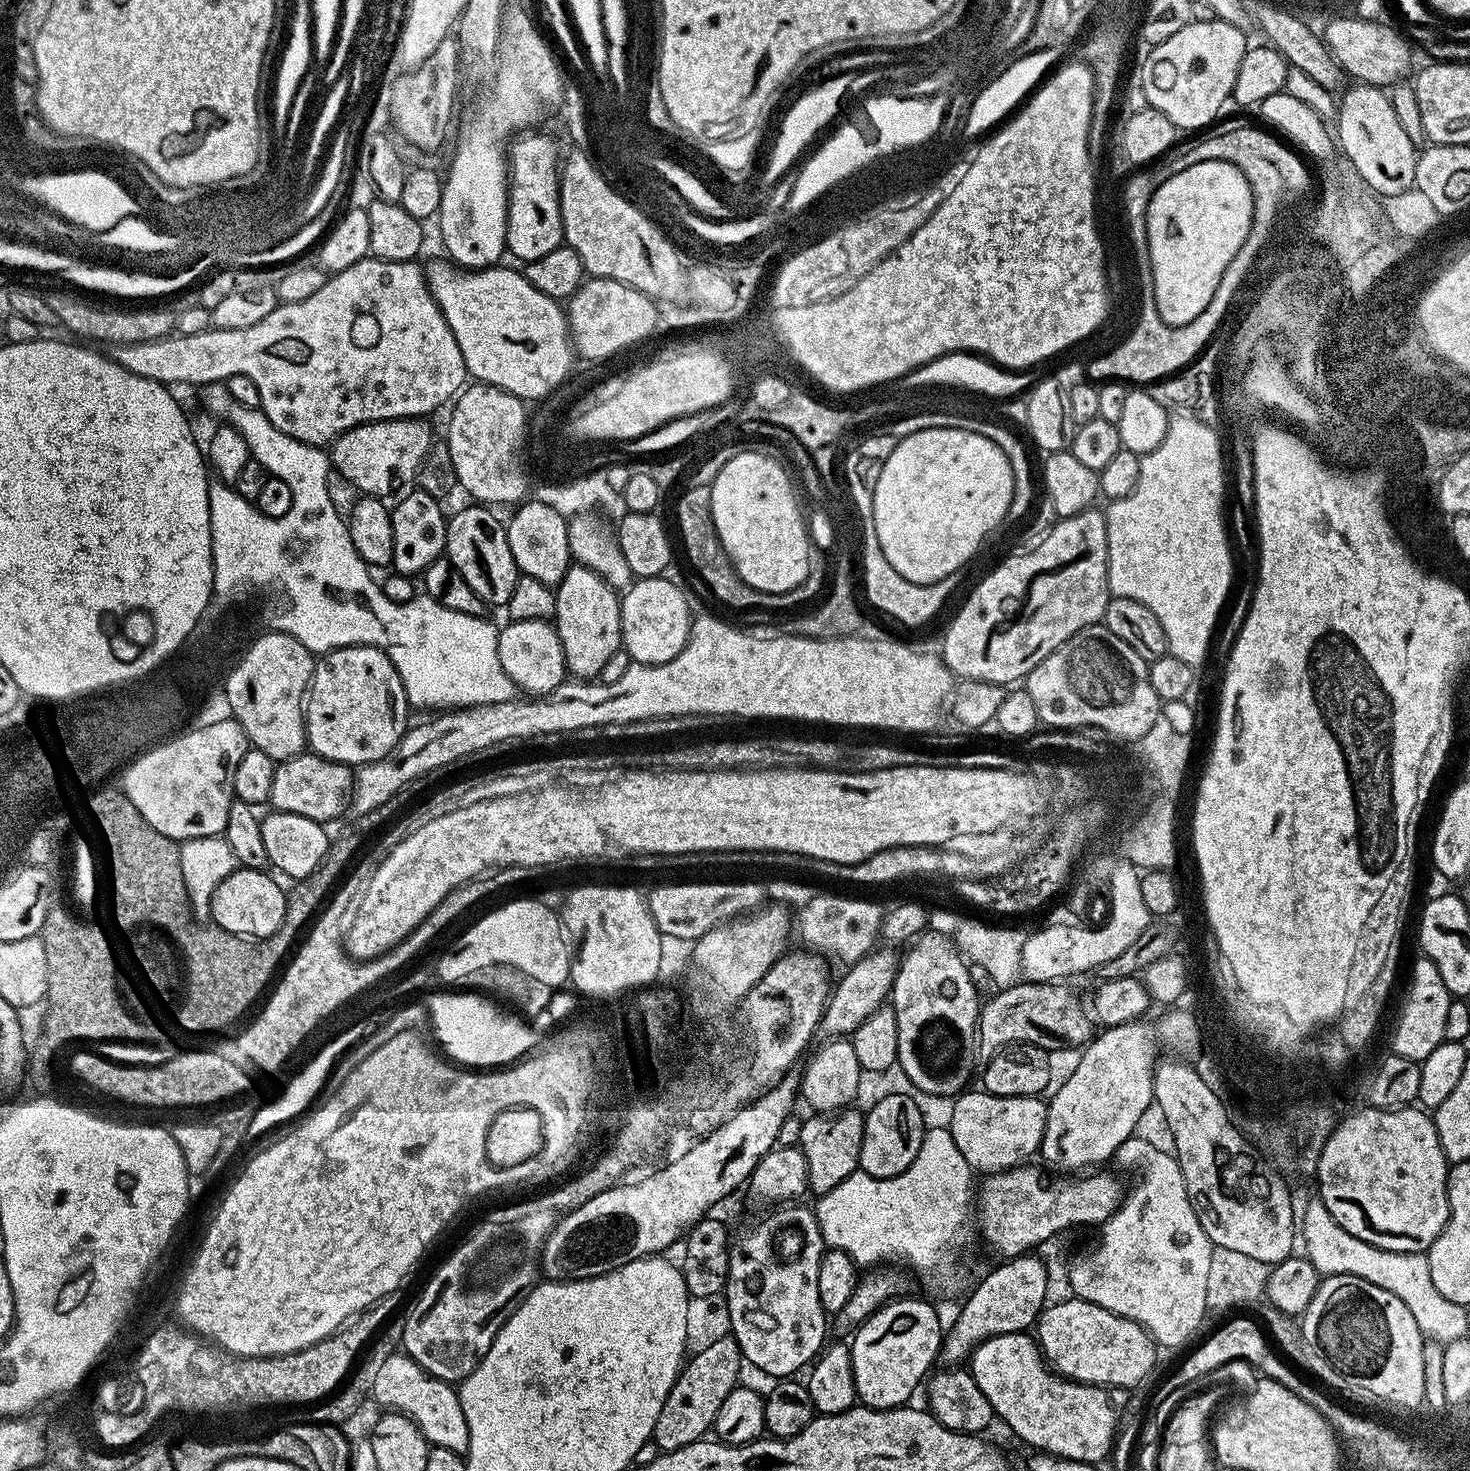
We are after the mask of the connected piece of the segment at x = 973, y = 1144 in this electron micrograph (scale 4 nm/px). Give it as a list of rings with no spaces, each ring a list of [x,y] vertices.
[[[983,1090],[972,1091],[955,1097],[950,1131],[973,1169],[984,1168],[985,1173],[1010,1169],[1039,1149],[1048,1117],[1047,1103],[1040,1096],[995,1096]]]

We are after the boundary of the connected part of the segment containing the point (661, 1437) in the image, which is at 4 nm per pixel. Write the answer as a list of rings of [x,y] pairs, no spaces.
[[[731,1334],[718,1339],[706,1350],[691,1353],[690,1360],[692,1361],[677,1374],[668,1397],[661,1404],[659,1401],[654,1416],[651,1443],[657,1444],[661,1452],[673,1452],[701,1439],[707,1433],[704,1431],[713,1427],[718,1406],[722,1406],[722,1402],[726,1402],[728,1395],[738,1386],[739,1380],[736,1379],[740,1376],[742,1357]]]

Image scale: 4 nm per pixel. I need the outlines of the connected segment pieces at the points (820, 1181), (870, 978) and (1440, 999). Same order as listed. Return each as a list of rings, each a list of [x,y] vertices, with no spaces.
[[[856,1106],[840,1109],[827,1118],[813,1117],[805,1119],[800,1125],[799,1149],[806,1160],[808,1187],[813,1197],[825,1196],[838,1182],[842,1182],[851,1172],[857,1171],[860,1161],[860,1143],[864,1133],[865,1113],[859,1112]]]
[[[877,947],[861,957],[852,967],[849,967],[844,977],[836,984],[836,989],[831,990],[830,999],[823,1009],[818,1025],[819,1031],[825,1032],[828,1038],[848,1038],[855,1032],[866,1018],[870,1018],[880,1008],[885,1007],[889,999],[893,984],[896,983],[898,971],[898,956],[891,947]]]
[[[1417,959],[1412,968],[1412,981],[1408,984],[1408,993],[1400,1004],[1400,1017],[1396,1020],[1396,1029],[1392,1032],[1393,1057],[1409,1062],[1423,1062],[1435,1048],[1445,1041],[1446,1010],[1450,1010],[1453,997],[1446,986],[1442,986],[1442,978],[1438,970],[1429,960]]]

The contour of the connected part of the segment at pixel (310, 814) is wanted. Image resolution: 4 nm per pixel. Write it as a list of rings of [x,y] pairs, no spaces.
[[[315,754],[291,756],[289,760],[277,763],[274,786],[270,790],[270,804],[277,812],[302,814],[302,818],[317,820],[327,825],[336,820],[354,800],[356,776],[347,764],[337,760],[324,760]]]

